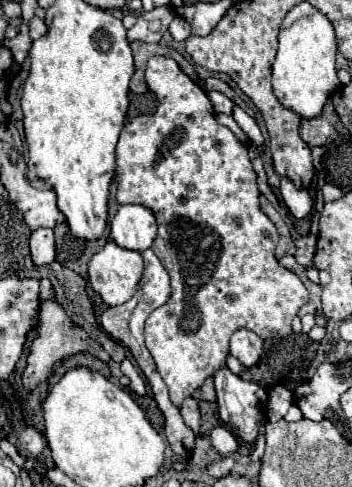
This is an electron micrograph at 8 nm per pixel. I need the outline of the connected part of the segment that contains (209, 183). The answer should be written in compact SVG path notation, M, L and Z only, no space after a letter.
M152 56L148 60L146 84L159 101L158 110L148 118L132 118L122 128L116 148L116 200L120 204L142 204L150 208L158 222L158 236L152 250L170 274L172 296L148 316L144 338L170 390L172 404L180 406L208 376L214 376L216 370L226 366L230 354L228 342L238 328L248 328L262 340L290 336L292 320L300 306L308 302L308 290L294 272L280 266L274 258L278 230L260 210L260 190L248 148L230 128L216 122L206 92L170 56Z

